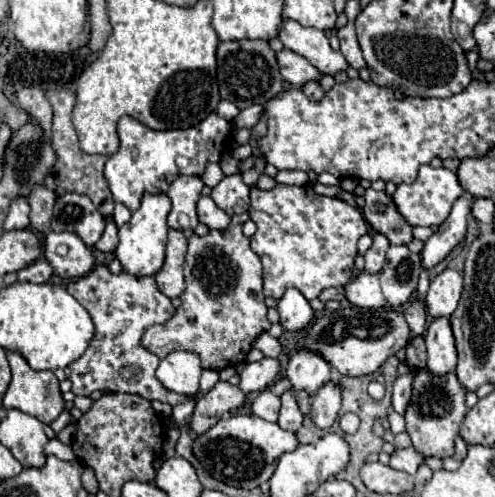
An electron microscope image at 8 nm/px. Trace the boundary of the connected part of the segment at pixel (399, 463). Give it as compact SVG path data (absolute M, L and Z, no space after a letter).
M412 446L410 448L402 448L402 450L396 450L392 454L392 460L390 460L390 466L396 468L396 470L404 470L408 474L416 474L416 468L424 462L424 456L420 456Z

